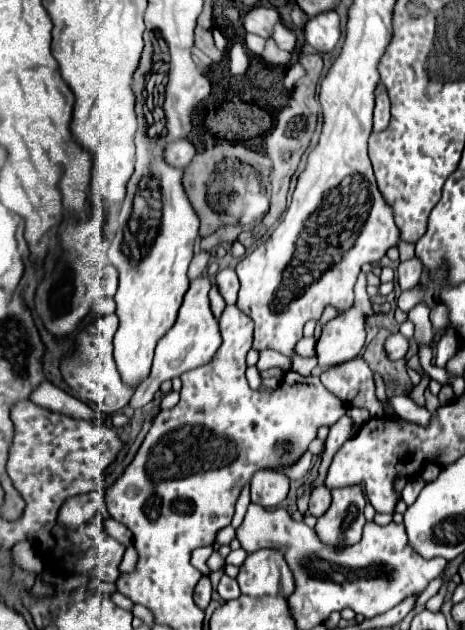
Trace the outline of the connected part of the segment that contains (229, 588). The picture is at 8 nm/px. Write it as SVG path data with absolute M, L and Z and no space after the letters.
M223 574L221 582L219 582L219 586L217 586L217 592L219 592L219 596L221 596L223 600L232 600L241 595L237 580L229 578L227 574Z

